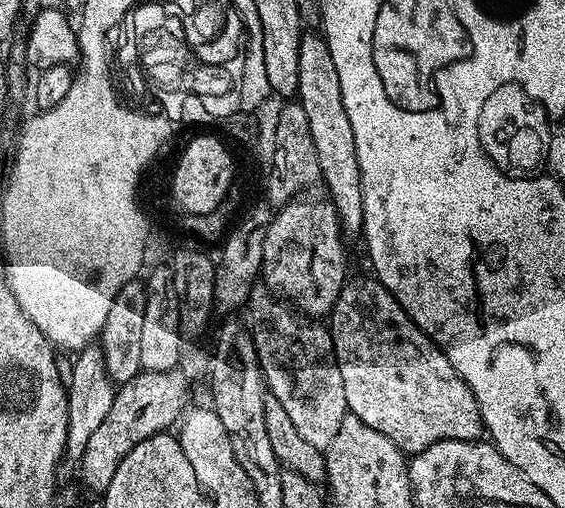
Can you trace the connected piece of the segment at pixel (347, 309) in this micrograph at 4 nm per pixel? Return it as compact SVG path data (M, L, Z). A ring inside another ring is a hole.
M369 277L369 279L349 278L345 282L343 289L338 293L338 301L332 307L330 330L332 333L334 353L338 361L338 369L342 369L342 389L346 389L346 405L348 406L349 412L354 417L358 417L358 421L366 421L366 425L370 425L370 429L378 429L378 433L382 433L382 437L390 437L390 441L394 441L394 445L397 449L404 452L405 456L411 457L416 455L422 449L426 449L438 441L446 441L447 439L457 439L458 441L479 440L485 434L480 406L474 397L474 393L470 393L470 385L466 385L466 381L462 381L462 377L458 377L454 365L450 365L450 361L443 355L440 348L404 312L404 306L381 285L379 279L375 277Z

